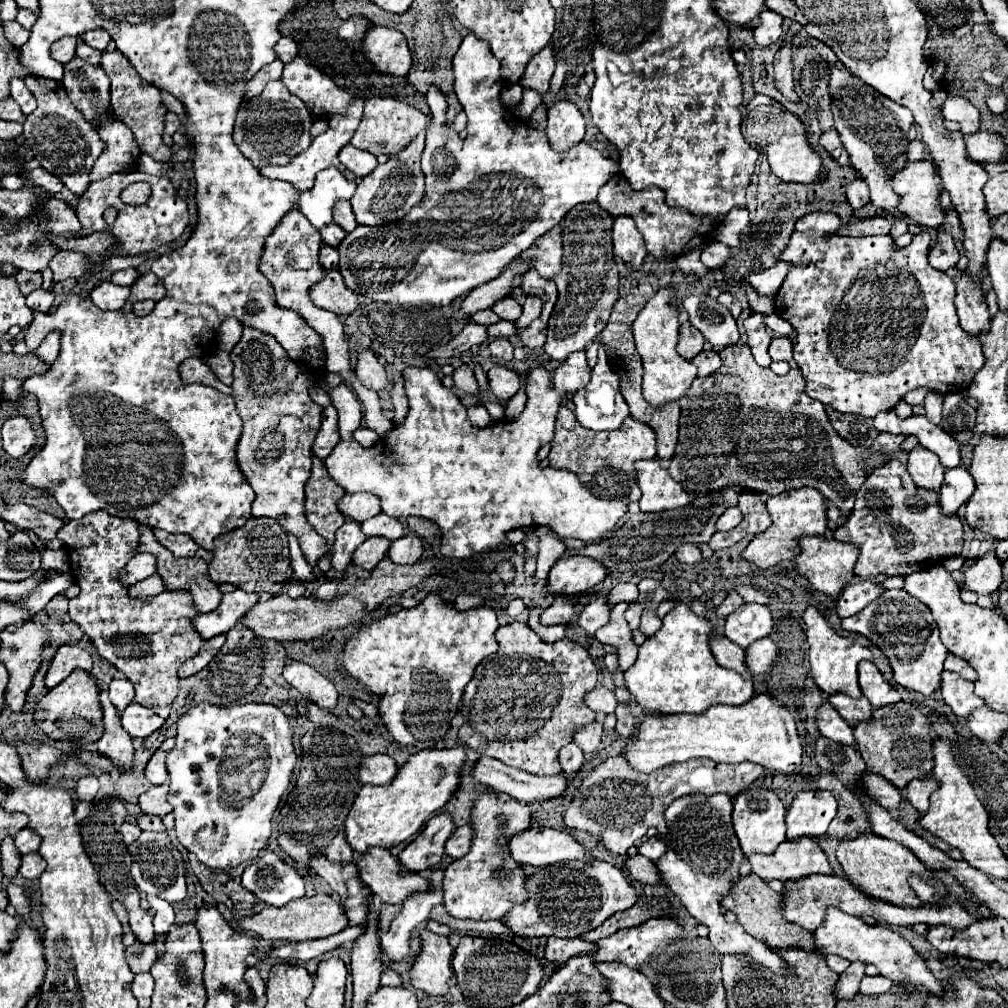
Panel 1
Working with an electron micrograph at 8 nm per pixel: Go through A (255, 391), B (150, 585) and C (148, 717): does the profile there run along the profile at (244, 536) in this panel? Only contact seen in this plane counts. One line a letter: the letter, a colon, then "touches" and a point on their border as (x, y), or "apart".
A: touches (273, 520)
B: apart
C: apart

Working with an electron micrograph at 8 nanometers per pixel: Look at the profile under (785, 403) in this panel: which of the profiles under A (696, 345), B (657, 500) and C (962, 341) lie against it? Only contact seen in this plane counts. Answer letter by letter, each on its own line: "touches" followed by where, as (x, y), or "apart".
A: apart
B: touches (679, 483)
C: touches (806, 392)

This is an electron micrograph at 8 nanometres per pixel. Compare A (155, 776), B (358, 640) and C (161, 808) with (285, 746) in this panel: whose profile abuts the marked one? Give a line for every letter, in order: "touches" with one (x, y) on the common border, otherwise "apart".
A: touches (166, 758)
B: apart
C: touches (167, 795)

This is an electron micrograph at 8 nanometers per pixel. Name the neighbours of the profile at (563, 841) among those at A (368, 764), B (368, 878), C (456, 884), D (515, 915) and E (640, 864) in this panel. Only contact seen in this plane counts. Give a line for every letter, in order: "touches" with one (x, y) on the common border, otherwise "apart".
A: apart
B: apart
C: touches (506, 848)
D: touches (565, 861)
E: apart

